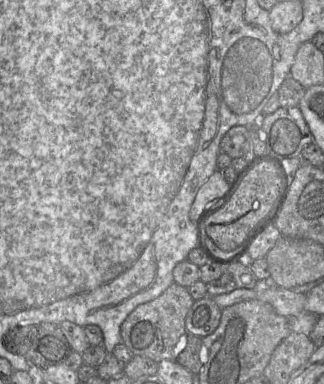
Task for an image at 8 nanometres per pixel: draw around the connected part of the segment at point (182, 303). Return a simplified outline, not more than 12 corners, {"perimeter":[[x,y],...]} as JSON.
{"perimeter":[[171,284],[121,326],[132,356],[175,360],[187,340],[188,288]]}

